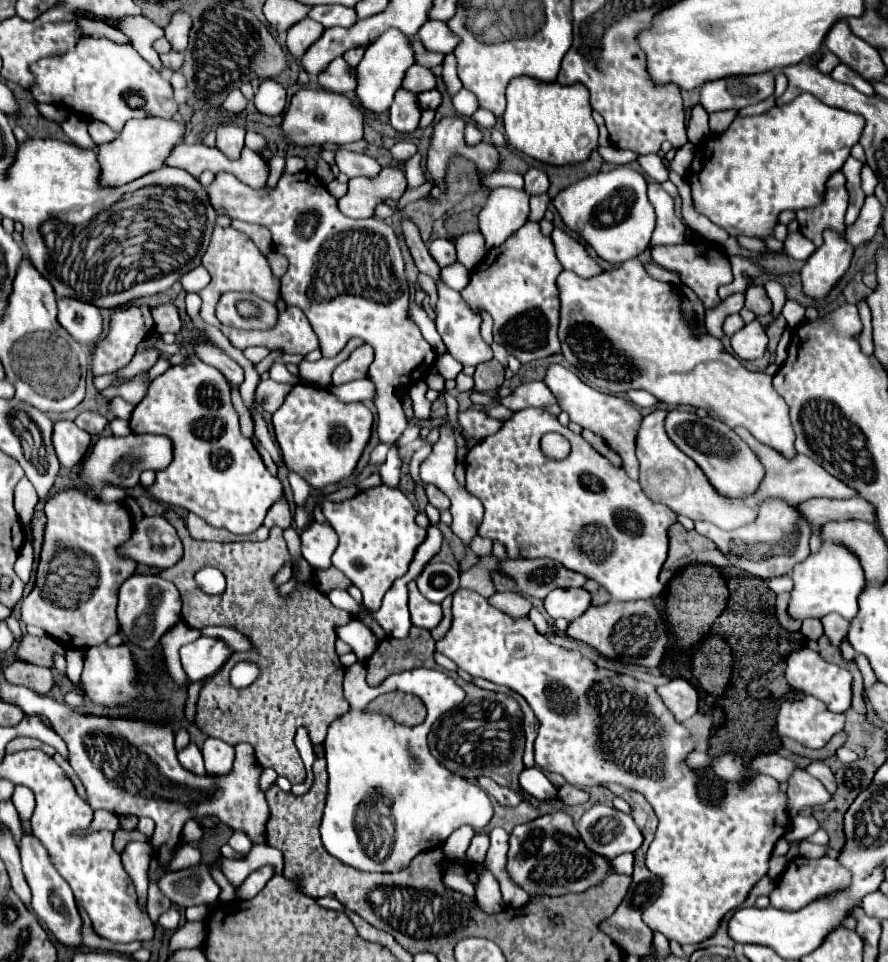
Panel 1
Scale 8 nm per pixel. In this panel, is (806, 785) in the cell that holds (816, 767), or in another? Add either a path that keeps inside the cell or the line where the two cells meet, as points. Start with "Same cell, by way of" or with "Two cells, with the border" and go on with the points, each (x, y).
Two cells, with the border (804, 769), (805, 772), (817, 778), (825, 786), (827, 792), (830, 792), (832, 795)

